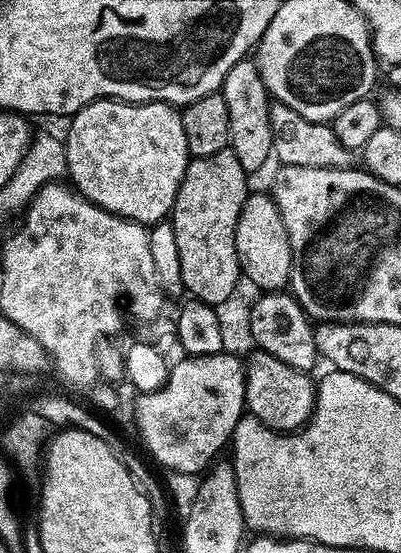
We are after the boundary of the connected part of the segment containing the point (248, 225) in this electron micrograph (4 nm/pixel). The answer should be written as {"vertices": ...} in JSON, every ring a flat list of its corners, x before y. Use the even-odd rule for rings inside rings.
{"vertices":[[251,194,242,206,240,221,236,225,236,253,241,274,255,282,263,292,281,291,289,284,292,265,290,242,280,209,269,194]]}

